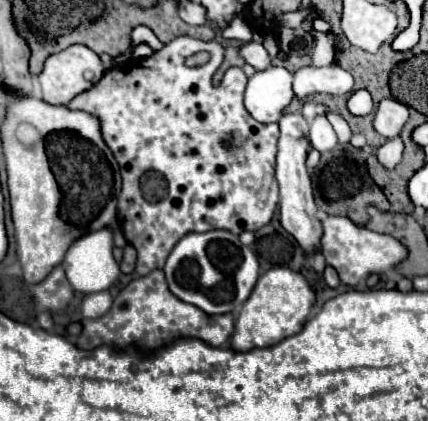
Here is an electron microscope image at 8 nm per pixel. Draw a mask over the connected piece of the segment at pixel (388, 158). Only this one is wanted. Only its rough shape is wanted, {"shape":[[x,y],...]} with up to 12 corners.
{"shape":[[399,140],[377,149],[378,161],[385,168],[399,164],[404,144]]}

